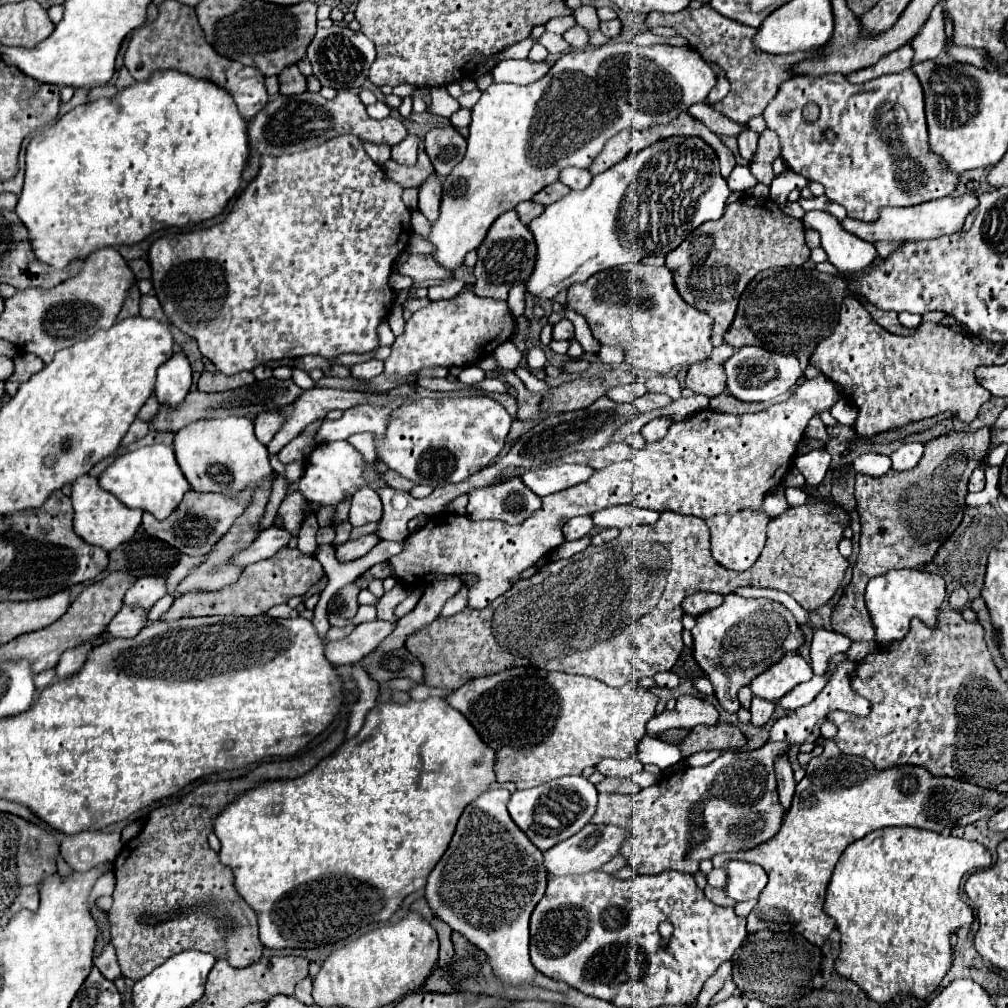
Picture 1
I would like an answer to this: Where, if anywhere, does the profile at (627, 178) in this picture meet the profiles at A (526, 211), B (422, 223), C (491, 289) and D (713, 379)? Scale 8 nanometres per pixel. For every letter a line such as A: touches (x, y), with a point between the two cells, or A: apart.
A: touches (537, 216)
B: apart
C: touches (536, 253)
D: apart

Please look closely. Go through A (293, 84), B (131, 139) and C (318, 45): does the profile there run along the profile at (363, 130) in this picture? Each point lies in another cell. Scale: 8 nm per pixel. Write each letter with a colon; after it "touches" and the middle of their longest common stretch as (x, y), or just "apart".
A: touches (292, 95)
B: touches (248, 152)
C: touches (347, 90)

